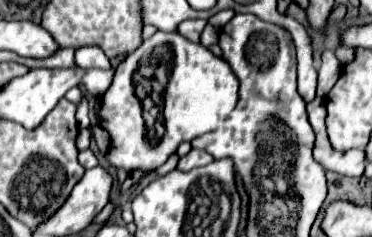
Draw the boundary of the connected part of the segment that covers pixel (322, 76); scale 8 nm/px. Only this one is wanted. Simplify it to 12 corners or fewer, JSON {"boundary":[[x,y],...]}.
{"boundary":[[332,50],[322,54],[318,96],[338,82],[341,64]]}

